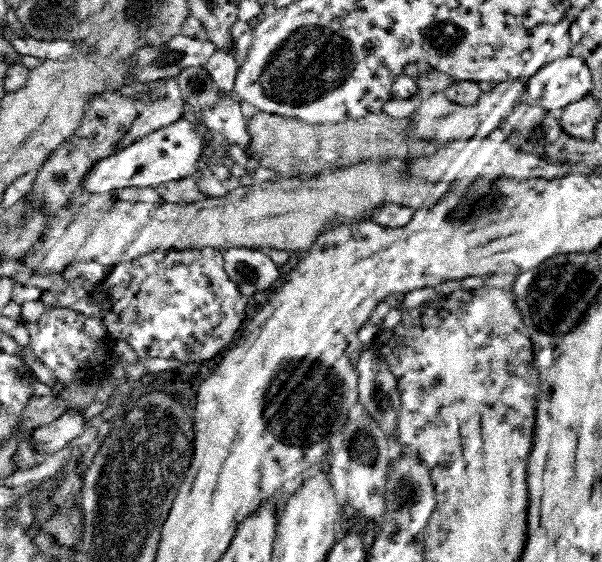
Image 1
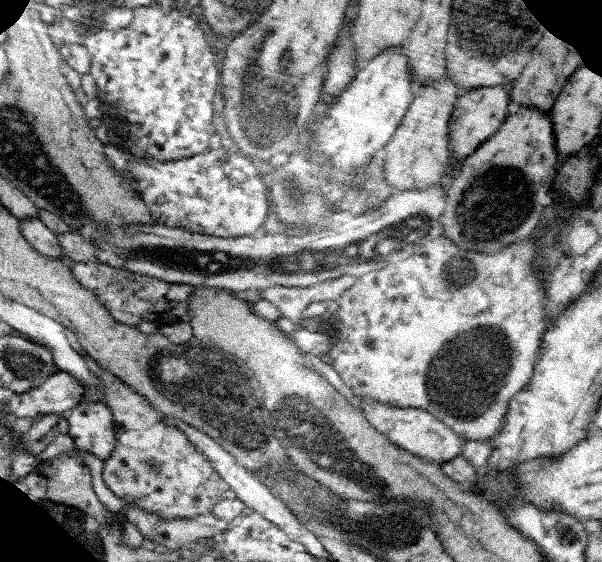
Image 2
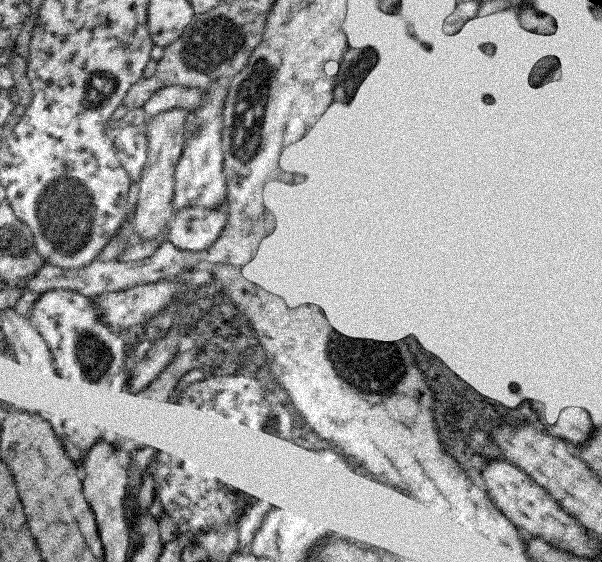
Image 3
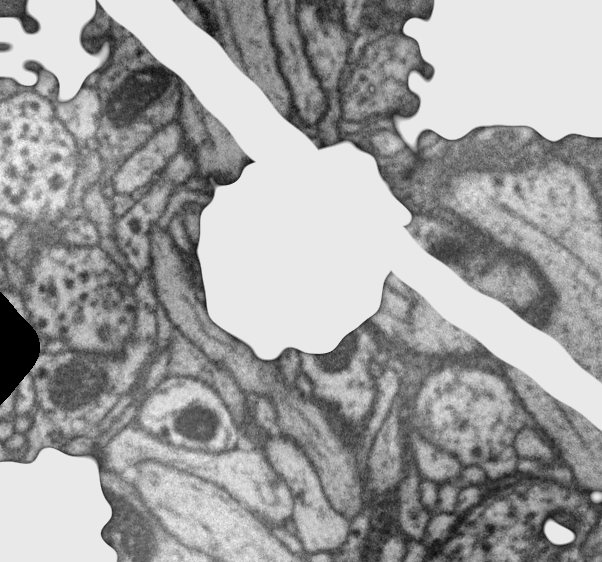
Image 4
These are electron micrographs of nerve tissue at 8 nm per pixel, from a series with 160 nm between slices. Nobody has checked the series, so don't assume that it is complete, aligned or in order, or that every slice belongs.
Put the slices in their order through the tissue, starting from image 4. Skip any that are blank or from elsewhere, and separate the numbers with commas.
4, 3, 1, 2

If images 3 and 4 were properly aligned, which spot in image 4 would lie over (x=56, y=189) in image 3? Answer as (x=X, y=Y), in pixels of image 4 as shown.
(x=83, y=325)

